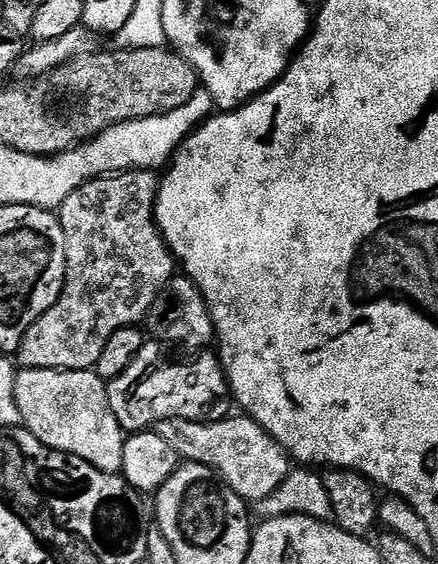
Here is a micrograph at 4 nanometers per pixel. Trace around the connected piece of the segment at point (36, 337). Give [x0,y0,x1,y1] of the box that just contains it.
[18,170,178,372]

